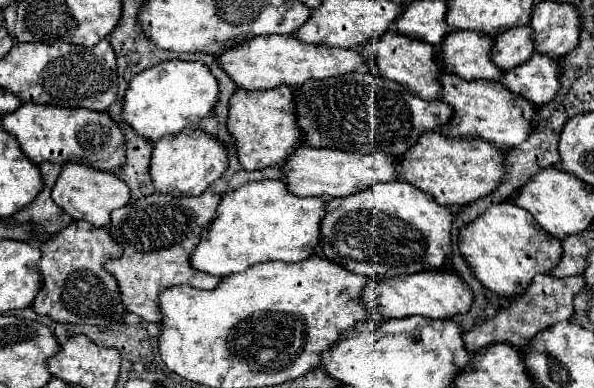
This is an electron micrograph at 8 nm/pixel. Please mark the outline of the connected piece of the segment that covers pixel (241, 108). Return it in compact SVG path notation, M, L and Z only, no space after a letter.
M274 87L268 91L236 91L228 103L226 127L234 139L238 161L244 169L262 169L270 165L282 165L284 159L296 149L300 131L294 117L294 101L290 87Z

